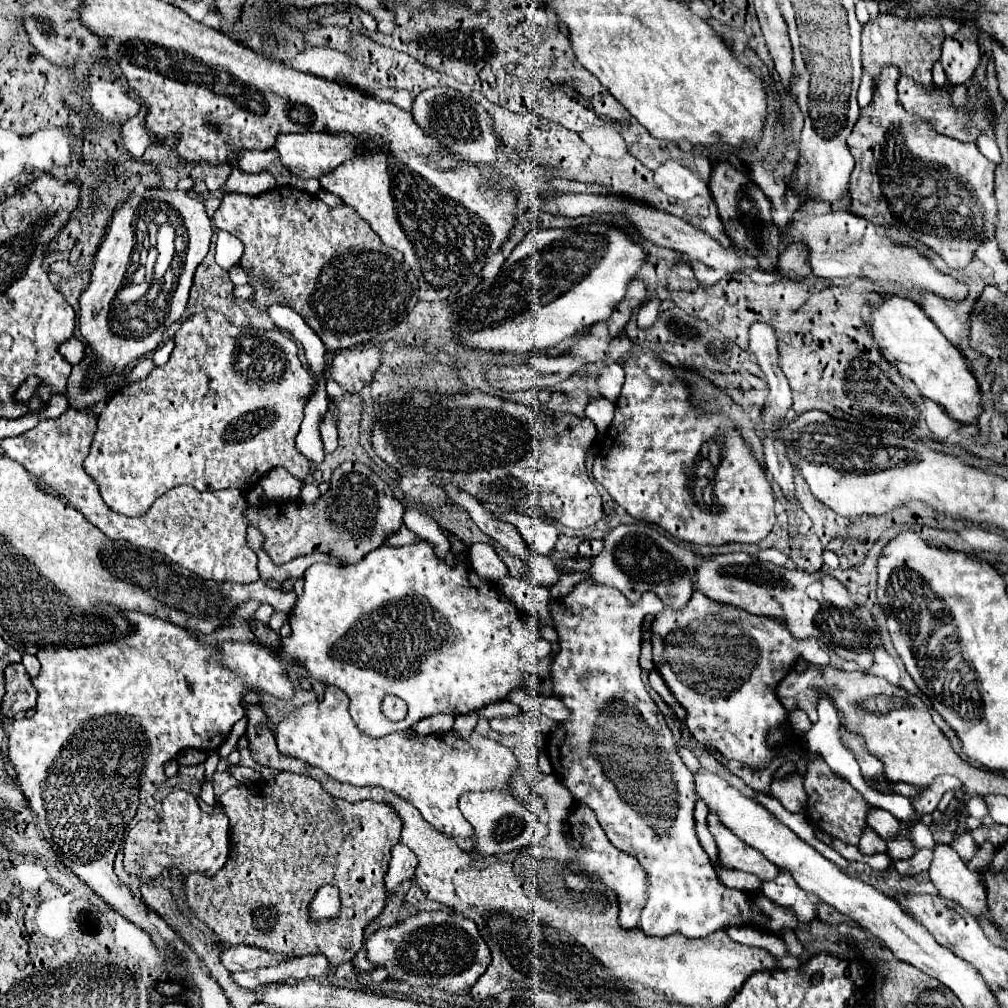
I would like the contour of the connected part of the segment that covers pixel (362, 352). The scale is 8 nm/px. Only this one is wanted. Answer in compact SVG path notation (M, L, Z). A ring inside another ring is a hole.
M364 343L352 349L342 349L330 363L324 365L322 379L326 381L332 377L348 393L360 393L366 385L370 385L376 369L380 367L380 357L380 343Z

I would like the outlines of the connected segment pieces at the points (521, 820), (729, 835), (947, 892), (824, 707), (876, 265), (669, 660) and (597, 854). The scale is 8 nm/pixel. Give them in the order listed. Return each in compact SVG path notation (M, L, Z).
M502 791L464 793L460 797L458 807L460 807L462 815L466 817L466 821L474 827L472 851L478 857L508 853L508 851L514 851L514 849L520 849L526 845L534 845L534 843L540 843L548 835L546 825L536 815L532 815L514 797L510 797L508 793L502 793Z
M714 813L708 815L708 829L710 829L710 833L714 835L714 839L718 843L720 863L724 867L754 873L754 875L762 877L764 881L770 881L778 875L780 869L774 863L770 863L754 847L750 849L750 845L742 843L742 839L738 839L730 829L726 829L726 825L718 823L718 817Z
M938 845L934 849L934 859L928 873L942 897L956 901L976 919L985 919L994 926L986 903L986 887L982 885L982 877L972 873L954 849Z
M828 695L818 699L818 723L812 725L812 729L806 733L806 737L802 739L804 745L808 745L812 751L820 751L824 761L828 763L828 767L838 773L840 777L844 777L846 781L850 781L858 793L862 797L866 797L866 801L874 807L878 807L878 793L870 789L870 785L866 785L858 761L854 759L854 755L850 755L850 751L846 751L846 745L842 743L840 735L838 735L838 711L834 709L834 703Z
M834 209L824 215L806 215L800 221L790 221L788 229L782 235L782 249L802 243L808 253L808 263L812 275L824 279L838 277L866 277L878 283L898 281L906 289L924 289L948 299L964 299L968 289L962 283L956 283L948 275L942 275L928 259L924 259L916 249L902 247L894 243L884 229L874 227L872 223L854 217L846 209Z
M694 593L684 611L676 613L672 609L664 609L656 615L652 623L652 647L654 647L654 663L662 679L666 681L670 693L676 701L686 709L686 727L702 745L712 745L726 759L740 761L754 771L764 771L774 759L778 759L786 745L800 745L800 739L790 733L778 745L768 743L768 733L780 727L788 727L788 711L776 697L776 685L792 671L792 665L798 659L806 659L814 665L828 665L828 649L824 649L818 639L794 639L790 631L786 631L784 623L776 619L764 619L760 615L750 615L748 611L718 603L708 599L702 593Z
M574 801L574 805L568 811L566 819L566 843L574 853L574 859L568 861L568 867L572 873L588 877L592 881L602 883L606 889L612 889L618 899L618 921L622 927L638 927L638 919L642 913L642 907L646 905L646 891L648 891L648 879L642 871L642 865L632 855L626 855L624 851L618 851L608 841L606 833L602 831L598 817L586 803Z

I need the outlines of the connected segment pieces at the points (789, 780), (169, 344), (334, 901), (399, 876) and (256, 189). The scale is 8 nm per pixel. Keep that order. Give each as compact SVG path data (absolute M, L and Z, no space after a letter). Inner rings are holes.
M788 775L786 779L772 781L768 795L776 797L792 813L800 813L806 807L806 793L802 789L802 777L798 775Z
M170 337L168 341L164 341L164 345L162 345L162 347L158 347L158 349L154 351L154 359L152 359L152 361L154 361L156 365L164 365L164 363L168 361L168 357L170 357L170 353L174 351L172 347L174 347L174 339Z
M322 885L310 903L310 921L320 923L320 921L336 919L338 911L340 911L338 889L330 885Z
M398 843L394 849L392 849L392 859L390 859L390 865L388 865L388 873L386 873L386 889L388 893L394 893L396 887L404 881L404 879L412 879L414 877L414 871L416 871L416 855L404 845L404 843Z
M230 167L230 177L226 181L226 191L246 193L246 195L259 195L276 187L276 181L269 172L244 173L238 171L236 167Z

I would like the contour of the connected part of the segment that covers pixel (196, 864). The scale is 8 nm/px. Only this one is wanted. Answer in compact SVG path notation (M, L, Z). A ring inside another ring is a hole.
M174 791L162 801L162 817L144 819L136 827L130 829L130 833L124 841L124 869L130 875L144 879L144 881L154 881L154 879L162 877L164 869L170 875L174 871L178 871L180 877L184 877L188 873L202 873L206 877L212 877L224 867L224 863L228 859L228 839L230 839L228 817L224 815L222 809L218 809L218 813L212 817L198 807L194 795L190 795L186 791Z

